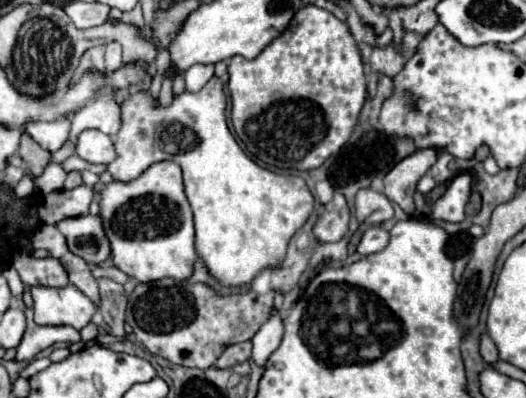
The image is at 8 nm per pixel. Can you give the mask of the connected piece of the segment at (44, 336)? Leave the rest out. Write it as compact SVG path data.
M24 308L24 312L28 318L28 328L18 346L16 360L32 360L38 352L42 352L44 348L48 348L56 342L74 344L80 340L80 332L76 328L72 328L72 326L38 326L32 320L32 310Z

